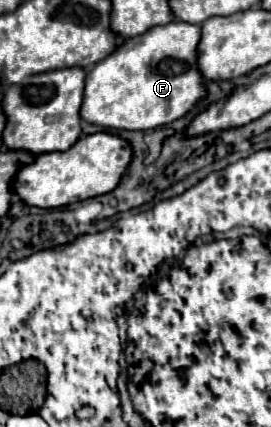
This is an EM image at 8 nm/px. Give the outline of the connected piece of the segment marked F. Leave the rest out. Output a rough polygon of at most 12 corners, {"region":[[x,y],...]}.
{"region":[[175,19],[87,73],[81,119],[147,131],[207,93]]}

